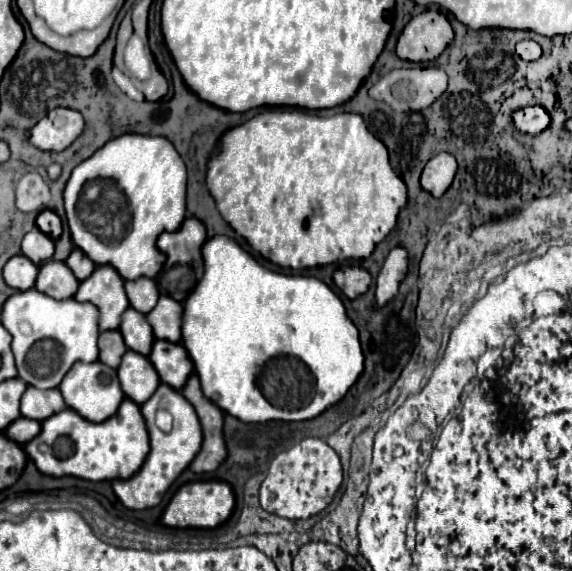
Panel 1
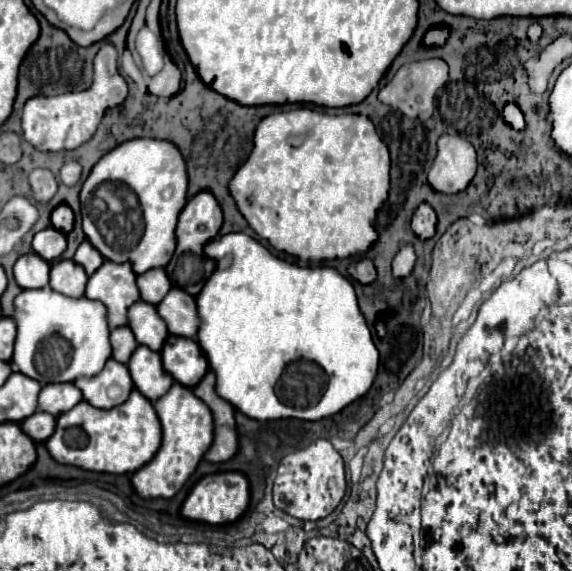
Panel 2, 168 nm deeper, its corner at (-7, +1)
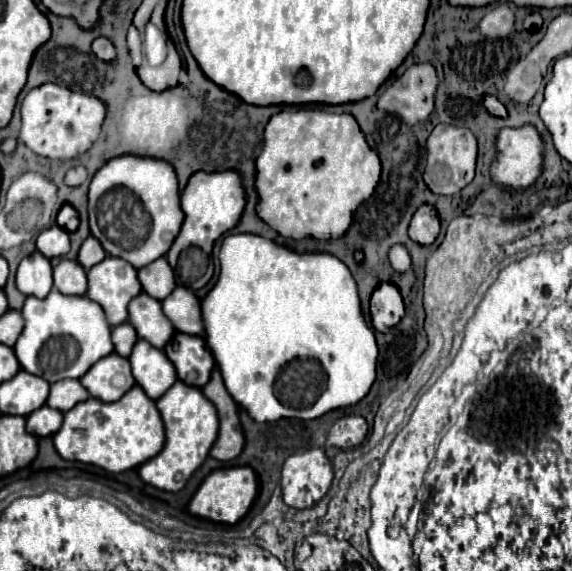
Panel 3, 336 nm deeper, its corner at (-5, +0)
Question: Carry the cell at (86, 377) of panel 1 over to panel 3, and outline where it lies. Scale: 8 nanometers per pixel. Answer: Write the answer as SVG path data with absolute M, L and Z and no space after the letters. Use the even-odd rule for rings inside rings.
M113 352L93 364L93 368L81 376L81 384L93 398L113 402L119 400L135 384L135 378L131 374L129 360Z

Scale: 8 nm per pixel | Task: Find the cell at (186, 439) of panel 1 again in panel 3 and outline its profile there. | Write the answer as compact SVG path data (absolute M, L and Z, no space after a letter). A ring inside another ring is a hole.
M177 380L173 384L173 388L169 388L169 392L165 392L165 396L161 396L155 404L165 422L167 442L157 456L153 456L151 460L147 460L145 464L139 466L139 476L147 484L151 484L159 490L179 492L187 484L187 480L193 476L193 472L205 462L205 458L217 438L217 430L219 430L217 410L205 398L201 388L187 386L181 380Z

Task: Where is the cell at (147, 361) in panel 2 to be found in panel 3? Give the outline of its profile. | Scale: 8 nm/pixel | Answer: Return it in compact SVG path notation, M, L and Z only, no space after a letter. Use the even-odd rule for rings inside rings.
M139 340L129 356L133 376L145 394L153 400L163 396L177 380L177 372L163 350L151 346L147 340Z

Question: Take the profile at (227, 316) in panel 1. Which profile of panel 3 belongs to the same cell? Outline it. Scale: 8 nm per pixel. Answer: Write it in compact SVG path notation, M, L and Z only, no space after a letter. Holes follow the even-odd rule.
M229 234L223 240L219 262L219 280L201 302L207 344L221 368L225 388L253 420L313 420L329 410L357 404L369 392L377 368L377 342L361 314L357 284L337 256L295 252L257 234Z

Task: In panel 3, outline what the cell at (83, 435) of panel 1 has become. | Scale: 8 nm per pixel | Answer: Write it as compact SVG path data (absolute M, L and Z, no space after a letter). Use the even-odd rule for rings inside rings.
M135 384L117 402L89 398L65 412L65 422L53 434L53 444L65 460L95 464L109 472L123 472L141 466L145 460L161 452L165 444L165 432L155 400L149 400L143 388Z

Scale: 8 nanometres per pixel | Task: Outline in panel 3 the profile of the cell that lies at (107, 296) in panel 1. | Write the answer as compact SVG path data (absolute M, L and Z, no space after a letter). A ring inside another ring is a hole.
M107 256L87 272L87 278L87 296L101 304L107 322L111 326L127 322L127 304L133 296L141 294L137 270L127 260Z

